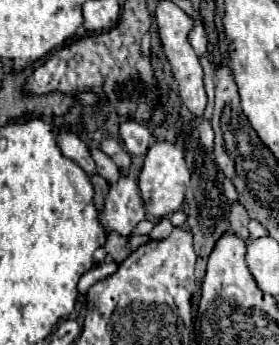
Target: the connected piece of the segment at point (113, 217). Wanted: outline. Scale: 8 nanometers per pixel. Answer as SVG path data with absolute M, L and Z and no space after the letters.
M120 173L120 179L116 183L110 183L110 191L104 199L104 207L98 211L98 221L104 227L106 233L116 231L124 237L132 235L136 225L144 221L146 209L144 201L140 197L138 183Z

